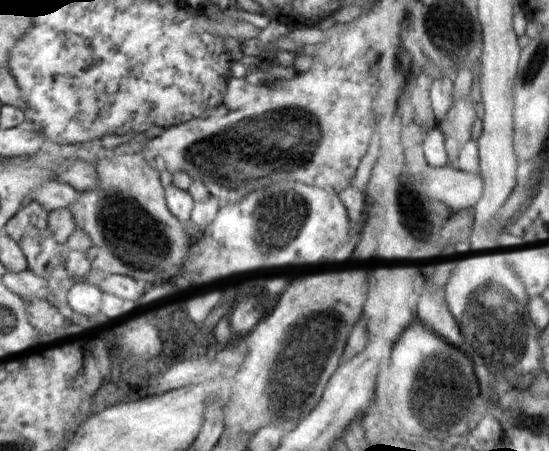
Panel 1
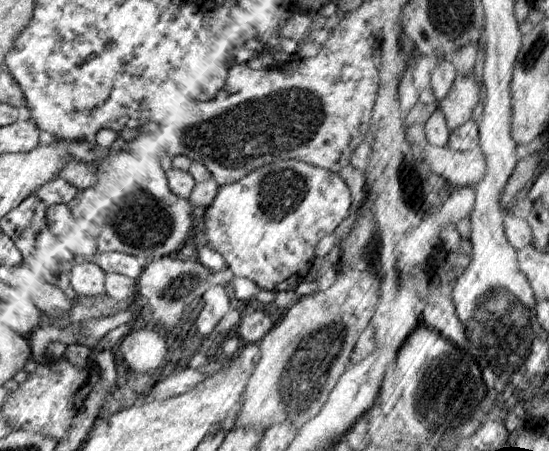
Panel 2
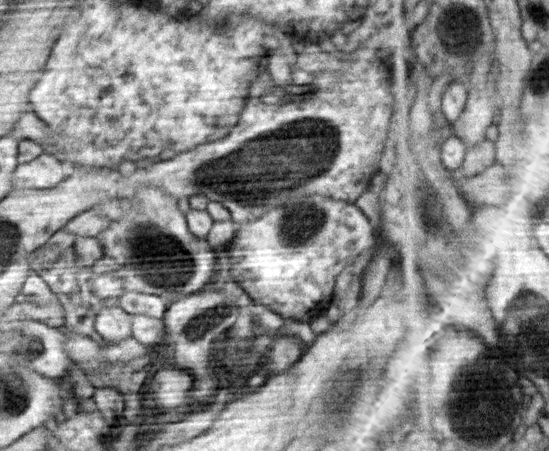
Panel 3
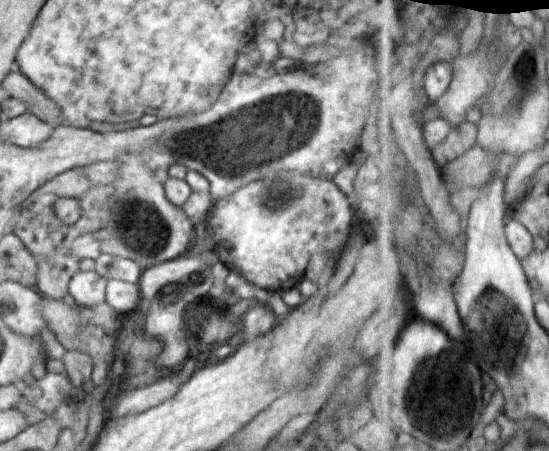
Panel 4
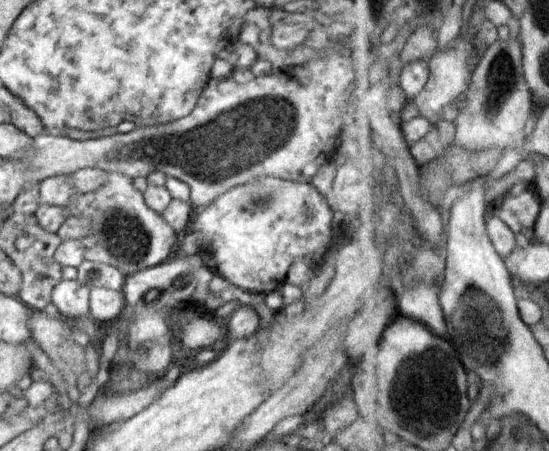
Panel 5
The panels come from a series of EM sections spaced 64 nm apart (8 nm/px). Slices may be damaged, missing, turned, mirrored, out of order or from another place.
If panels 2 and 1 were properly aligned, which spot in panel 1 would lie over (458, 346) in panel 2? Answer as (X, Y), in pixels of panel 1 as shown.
(452, 342)

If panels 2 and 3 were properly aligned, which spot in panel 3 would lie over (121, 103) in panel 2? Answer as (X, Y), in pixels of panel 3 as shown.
(142, 134)

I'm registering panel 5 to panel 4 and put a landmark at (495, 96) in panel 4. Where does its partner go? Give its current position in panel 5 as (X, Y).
(473, 94)

